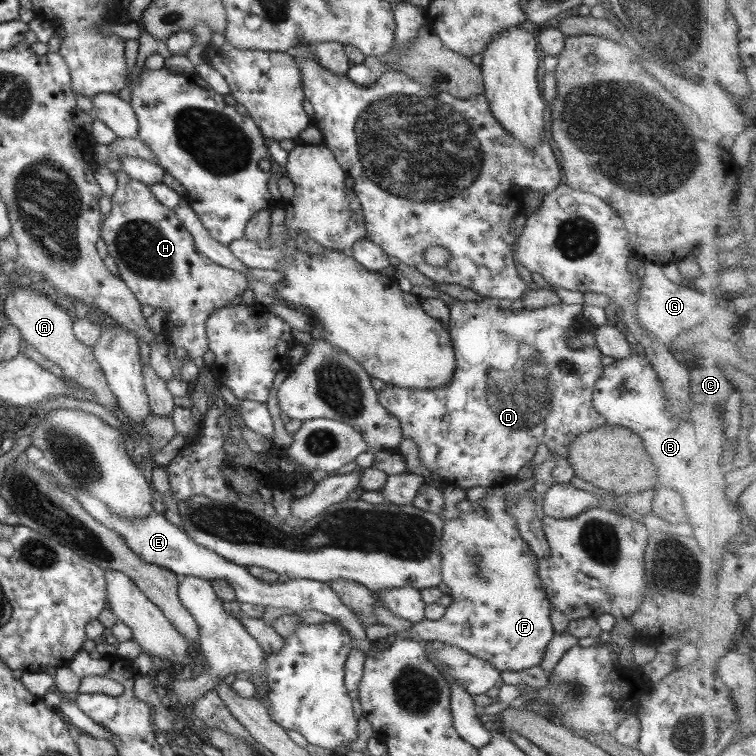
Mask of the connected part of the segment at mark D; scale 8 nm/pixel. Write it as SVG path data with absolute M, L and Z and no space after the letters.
M484 298L481 301L449 301L446 305L448 308L448 327L447 332L454 352L455 370L447 384L438 386L434 389L419 390L392 387L385 385L383 390L377 391L377 400L379 405L388 412L391 417L397 419L400 423L401 435L403 439L411 440L419 451L419 461L421 464L436 474L441 482L449 482L451 487L463 489L467 492L471 488L495 488L503 486L509 481L514 480L517 472L528 464L536 453L536 448L540 444L549 449L549 453L556 457L556 460L567 460L567 447L579 434L588 432L598 427L606 425L606 421L601 414L593 409L592 390L595 381L603 372L601 365L601 353L593 346L580 346L579 349L572 349L568 343L568 330L574 322L577 315L580 314L583 305L559 303L555 306L545 306L540 309L525 310L519 309L512 312L510 308L503 309L498 305L498 300Z

